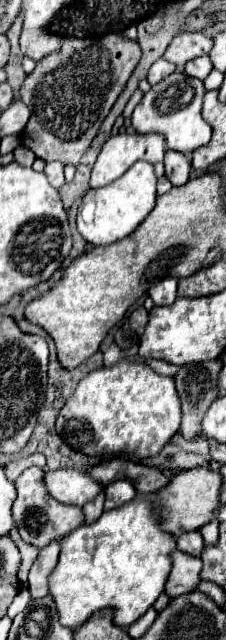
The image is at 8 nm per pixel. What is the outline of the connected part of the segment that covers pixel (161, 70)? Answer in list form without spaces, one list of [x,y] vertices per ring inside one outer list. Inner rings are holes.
[[[158,58],[158,60],[152,64],[150,72],[148,72],[148,82],[154,86],[154,84],[158,84],[160,80],[164,80],[166,76],[170,76],[174,70],[176,70],[174,64],[166,62],[164,58]]]

